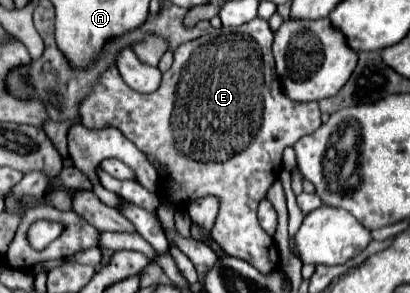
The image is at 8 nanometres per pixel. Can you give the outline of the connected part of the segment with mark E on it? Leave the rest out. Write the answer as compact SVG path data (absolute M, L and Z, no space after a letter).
M254 18L248 24L236 28L220 28L218 34L204 34L198 40L178 46L174 54L172 68L164 72L162 84L152 94L138 94L128 88L118 74L118 68L110 68L80 106L82 126L88 130L116 128L128 140L132 140L138 150L156 166L164 168L158 184L160 198L178 198L190 188L190 204L198 198L216 196L220 200L218 218L210 230L212 238L218 242L224 254L238 256L250 262L258 272L270 274L276 270L278 248L256 218L258 202L266 198L268 188L274 184L276 174L282 170L282 152L306 134L312 134L322 124L318 102L294 102L286 98L278 74L274 74L272 40L274 32L266 20Z

